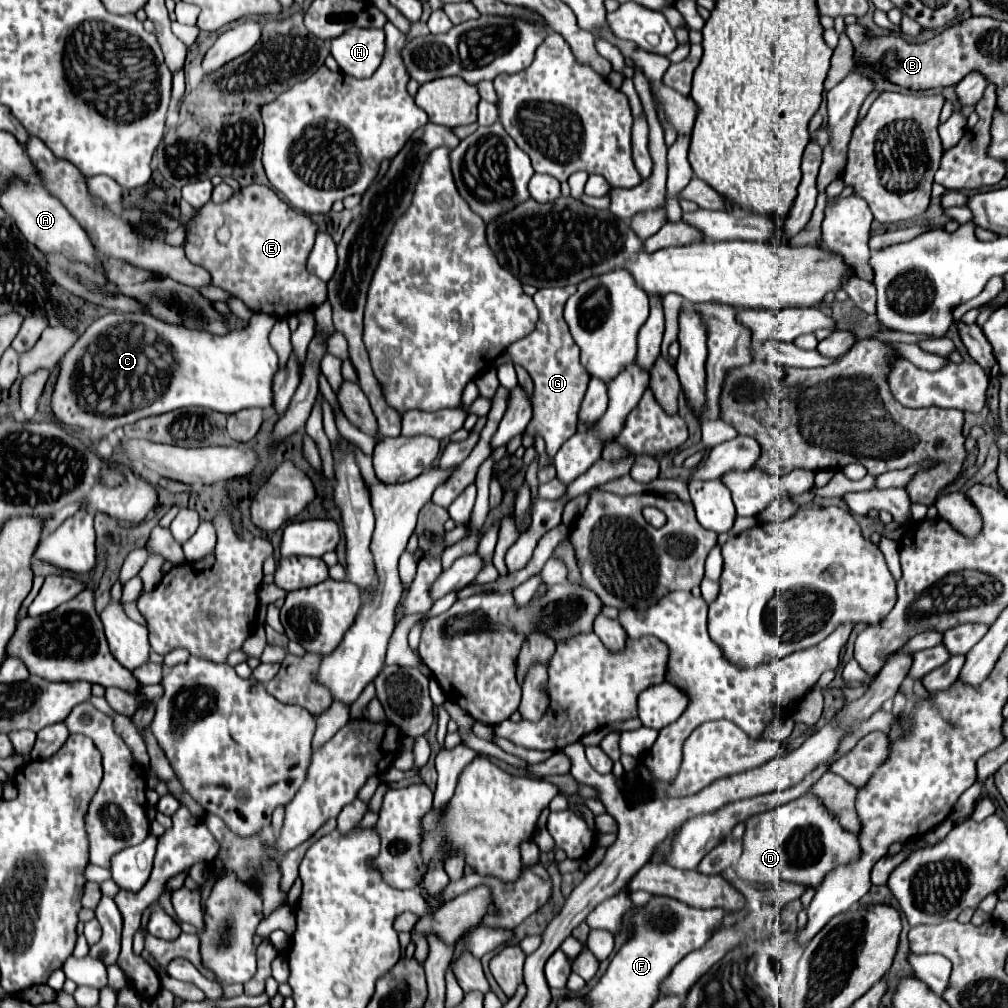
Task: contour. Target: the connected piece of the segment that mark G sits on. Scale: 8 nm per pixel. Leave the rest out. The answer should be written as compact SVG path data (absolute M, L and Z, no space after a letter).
M564 286L564 288L540 288L534 294L534 302L540 312L540 320L536 324L536 330L528 334L526 338L514 342L508 348L508 354L512 356L512 362L524 366L534 382L532 402L534 402L534 416L530 424L526 426L526 432L530 436L542 436L546 442L548 456L556 456L560 446L576 434L578 424L578 410L580 402L584 398L586 386L588 386L588 374L578 362L578 348L576 342L570 336L570 330L564 322L562 310L566 300L574 294L576 286Z

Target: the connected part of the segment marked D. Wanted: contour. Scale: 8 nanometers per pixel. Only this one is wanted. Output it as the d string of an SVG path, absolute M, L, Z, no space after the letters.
M804 794L776 810L750 816L744 830L744 850L738 860L738 878L746 882L796 882L804 886L818 886L824 876L838 864L858 858L858 838L842 830L834 812L826 812L820 798Z

